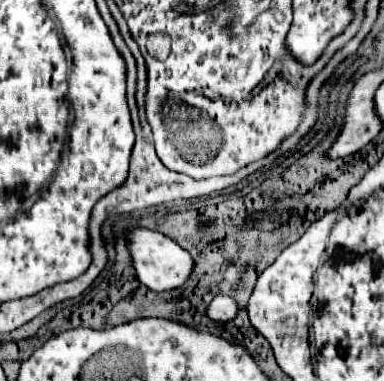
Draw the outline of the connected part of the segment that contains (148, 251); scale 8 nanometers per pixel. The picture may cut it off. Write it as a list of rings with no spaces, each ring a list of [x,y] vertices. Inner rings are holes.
[[[143,228],[127,232],[127,238],[129,238],[129,248],[131,248],[133,262],[135,262],[137,278],[143,286],[155,292],[167,292],[167,290],[181,288],[189,280],[195,268],[195,262],[193,262],[193,256],[185,248],[181,248],[177,242],[163,236],[161,232],[143,230]]]

